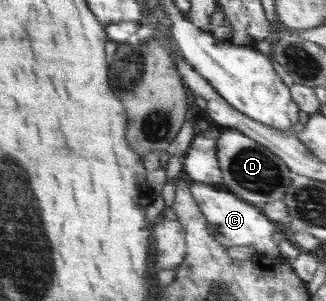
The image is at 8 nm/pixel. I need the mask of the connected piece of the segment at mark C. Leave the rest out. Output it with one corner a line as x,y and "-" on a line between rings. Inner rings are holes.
193,182
191,184
192,196
199,204
203,212
204,220
211,230
212,236
224,246
252,246
259,254
276,258
283,256
289,263
293,263
299,254
299,250
292,240
286,235
282,240
276,241
272,236
274,232
283,232
281,224
277,220
270,220
264,212
263,207
257,207
256,204
250,204
244,197
238,197
226,188
219,186
210,186
208,184

